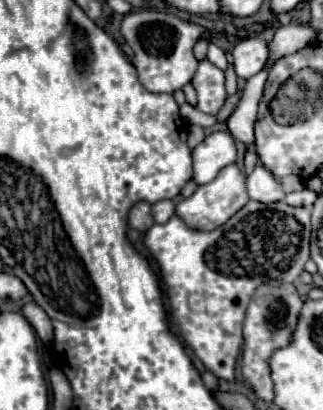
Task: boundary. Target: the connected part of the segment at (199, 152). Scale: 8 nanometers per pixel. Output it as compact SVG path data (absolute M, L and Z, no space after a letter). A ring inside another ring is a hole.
M224 131L210 133L200 145L192 149L194 161L194 183L204 185L210 183L218 171L236 161L236 145L234 137Z

